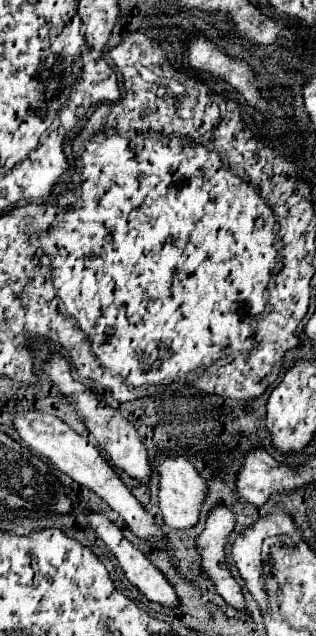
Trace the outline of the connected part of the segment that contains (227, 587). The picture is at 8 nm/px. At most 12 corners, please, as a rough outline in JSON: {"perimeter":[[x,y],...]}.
{"perimeter":[[213,507],[195,539],[201,569],[235,609],[243,593],[225,565],[223,545],[235,515]]}

